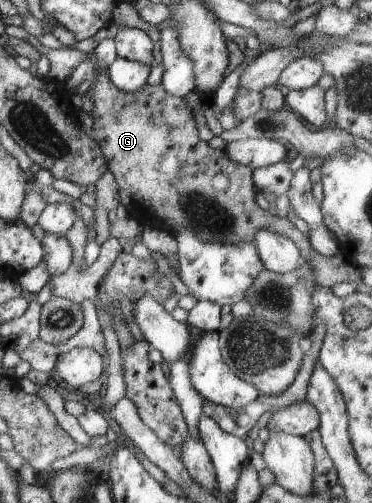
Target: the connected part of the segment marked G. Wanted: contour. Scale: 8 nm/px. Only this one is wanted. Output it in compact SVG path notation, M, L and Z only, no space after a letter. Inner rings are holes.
M105 68L97 69L90 89L93 92L90 98L93 109L89 113L93 118L93 136L108 164L108 170L116 178L121 204L143 226L165 229L173 234L181 227L187 227L201 240L232 245L252 241L258 230L272 230L298 245L303 260L311 264L313 256L318 252L312 247L307 236L287 217L278 217L267 209L261 209L255 202L258 190L252 179L254 169L233 162L225 154L225 150L213 149L209 147L208 142L199 138L198 124L195 123L186 97L169 94L162 87L162 83L156 86L145 83L135 92L122 91L112 83ZM219 172L226 174L230 181L229 188L223 192L217 191L211 183Z

